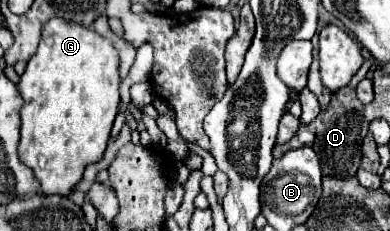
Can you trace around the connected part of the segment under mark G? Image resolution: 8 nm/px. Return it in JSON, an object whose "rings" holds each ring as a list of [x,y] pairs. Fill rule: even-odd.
{"rings":[[[51,19],[49,23],[45,23],[43,27],[43,37],[41,37],[41,43],[39,43],[39,49],[37,53],[29,59],[27,63],[27,69],[25,73],[21,75],[21,81],[19,81],[19,95],[23,99],[23,107],[21,107],[21,141],[19,141],[19,155],[21,155],[21,163],[25,163],[35,179],[39,181],[41,185],[41,191],[43,195],[69,195],[77,183],[81,181],[83,177],[83,171],[87,165],[91,163],[97,163],[105,149],[107,149],[107,143],[109,143],[109,135],[111,135],[111,127],[113,127],[113,121],[115,121],[115,115],[117,115],[117,109],[119,109],[119,55],[117,51],[113,49],[111,41],[107,41],[105,37],[101,37],[99,33],[87,29],[87,27],[81,27],[77,23],[69,23],[69,21],[61,21],[61,19]]]}

